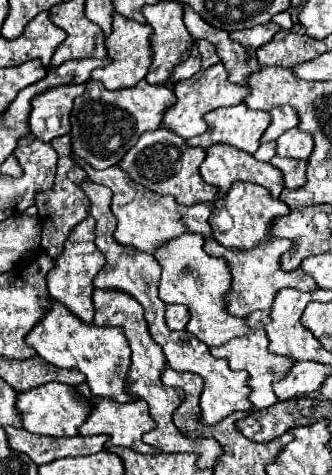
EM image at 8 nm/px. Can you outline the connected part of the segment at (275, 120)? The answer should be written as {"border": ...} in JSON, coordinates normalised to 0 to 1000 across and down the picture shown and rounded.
{"border":[[[858,221],[858,225],[834,225],[834,229],[816,229],[810,242],[816,242],[816,263],[810,263],[804,276],[792,280],[786,301],[828,297],[840,284],[852,284],[864,272],[895,267],[895,259],[901,259],[895,238],[889,238],[870,221]]]}

